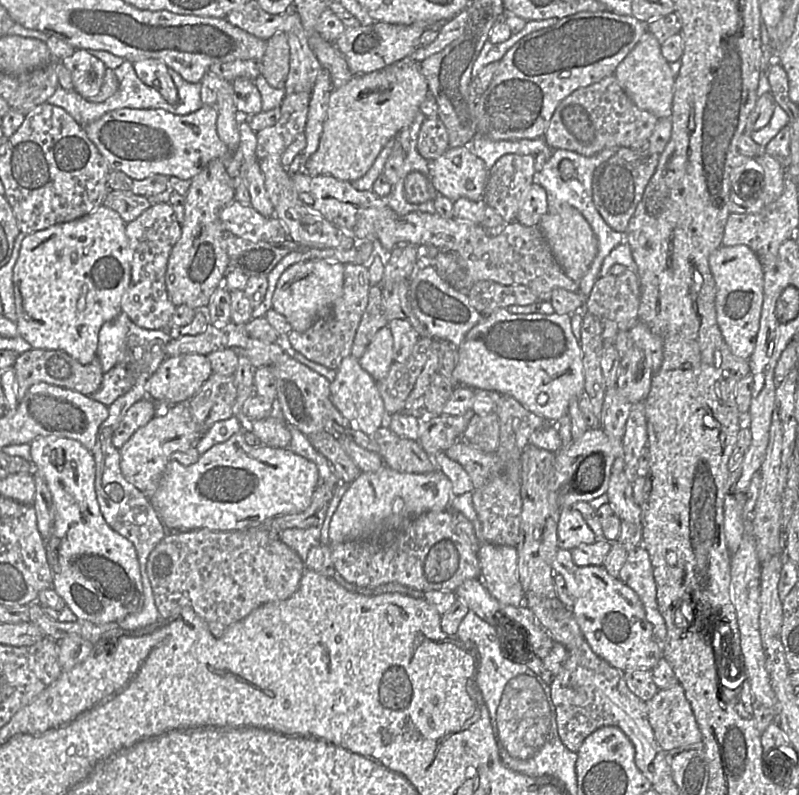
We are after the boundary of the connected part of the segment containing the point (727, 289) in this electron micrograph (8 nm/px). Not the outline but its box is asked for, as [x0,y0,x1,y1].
[709,245,764,359]

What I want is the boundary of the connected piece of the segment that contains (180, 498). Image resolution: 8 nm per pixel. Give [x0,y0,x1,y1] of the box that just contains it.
[150,424,319,532]

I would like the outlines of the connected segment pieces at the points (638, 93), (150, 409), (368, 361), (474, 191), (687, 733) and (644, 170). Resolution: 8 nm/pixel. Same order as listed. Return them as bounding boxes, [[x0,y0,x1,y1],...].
[[613,33,676,119],[112,397,157,449],[358,327,394,382],[428,146,489,202],[646,683,702,751],[592,147,660,233]]

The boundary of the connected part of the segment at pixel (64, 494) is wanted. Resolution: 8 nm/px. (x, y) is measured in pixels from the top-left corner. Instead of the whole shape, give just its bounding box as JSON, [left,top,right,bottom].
[30,436,143,624]

